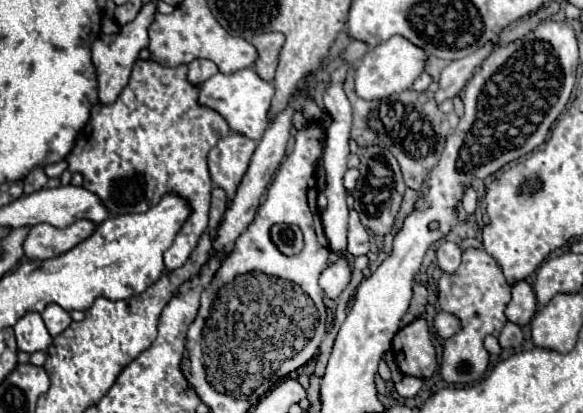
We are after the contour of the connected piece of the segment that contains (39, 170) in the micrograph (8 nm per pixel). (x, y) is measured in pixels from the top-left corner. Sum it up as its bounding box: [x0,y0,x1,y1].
[23,167,47,195]

